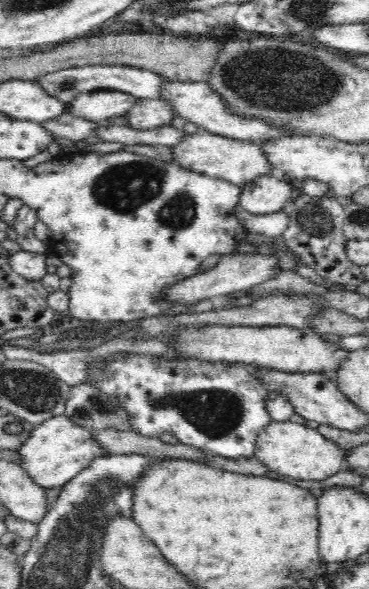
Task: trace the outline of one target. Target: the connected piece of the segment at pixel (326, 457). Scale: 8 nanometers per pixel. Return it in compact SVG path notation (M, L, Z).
M271 421L271 424L264 426L258 434L254 451L254 457L269 471L275 472L277 478L291 476L297 480L329 479L343 469L345 455L337 443L321 435L317 429L291 421Z

